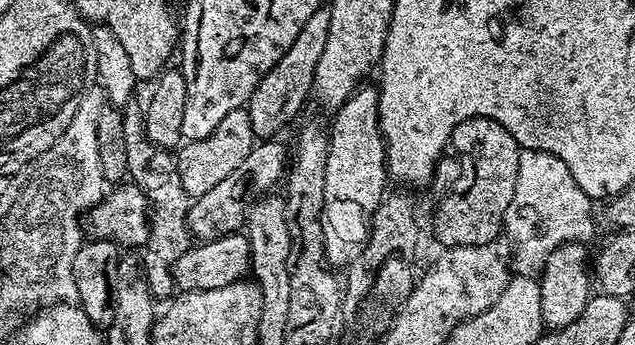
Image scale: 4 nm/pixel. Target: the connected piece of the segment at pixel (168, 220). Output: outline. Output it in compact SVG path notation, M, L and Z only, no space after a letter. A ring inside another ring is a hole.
M131 102L122 109L125 122L125 158L130 183L144 192L149 205L148 240L141 247L142 273L148 288L155 298L170 297L176 291L175 267L177 258L192 247L191 228L187 225L187 209L192 197L188 196L185 186L181 186L181 174L177 170L177 159L168 149L155 145L146 136L144 109Z

